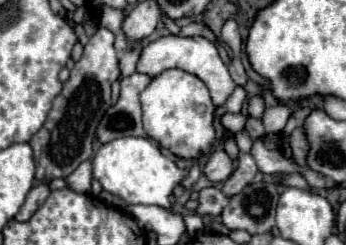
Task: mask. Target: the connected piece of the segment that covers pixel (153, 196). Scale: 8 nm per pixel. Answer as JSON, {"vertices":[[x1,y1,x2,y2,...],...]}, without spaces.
{"vertices":[[122,137,118,141,110,141,110,145,102,145,92,159,92,175,100,181,102,189,122,197,126,203,142,203,142,205,158,205,173,211,170,193,184,177,184,169,176,165,174,159,164,155,160,147,156,147,146,137]]}

